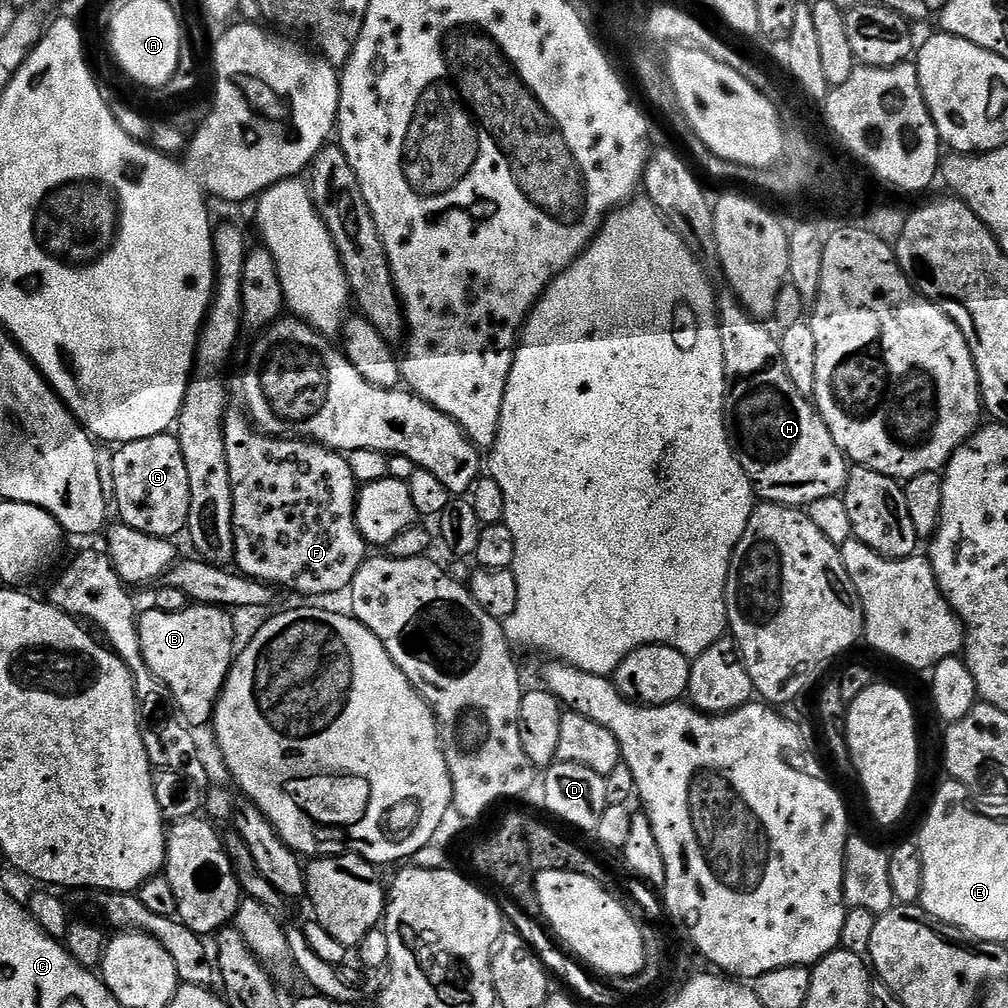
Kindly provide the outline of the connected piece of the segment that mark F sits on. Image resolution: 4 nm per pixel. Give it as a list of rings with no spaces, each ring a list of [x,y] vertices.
[[[243,411],[234,412],[224,418],[224,445],[232,487],[235,567],[261,584],[289,588],[304,596],[332,596],[343,588],[351,589],[352,579],[370,555],[370,545],[358,530],[358,485],[347,455],[314,440],[269,436],[257,430]]]

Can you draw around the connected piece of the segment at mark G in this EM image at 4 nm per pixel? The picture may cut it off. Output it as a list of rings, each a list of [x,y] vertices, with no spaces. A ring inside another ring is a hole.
[[[165,434],[163,436],[151,436],[150,438],[142,438],[141,440],[135,440],[129,444],[119,445],[115,449],[116,452],[112,456],[112,484],[110,480],[110,492],[114,497],[114,508],[120,511],[119,519],[125,524],[129,524],[134,530],[142,530],[142,534],[150,534],[151,536],[157,536],[163,540],[172,540],[176,538],[176,535],[183,533],[188,526],[188,515],[190,514],[190,478],[186,474],[186,458],[182,458],[182,446],[179,439],[175,435]]]

